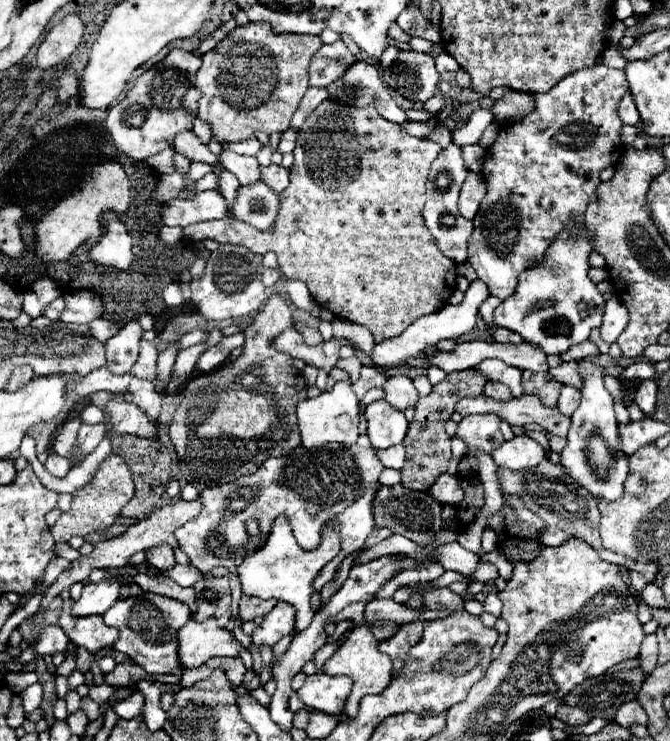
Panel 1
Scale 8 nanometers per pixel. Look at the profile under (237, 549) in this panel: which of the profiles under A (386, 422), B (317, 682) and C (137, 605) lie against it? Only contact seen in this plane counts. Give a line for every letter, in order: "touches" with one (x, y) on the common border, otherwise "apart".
A: touches (371, 442)
B: apart
C: apart

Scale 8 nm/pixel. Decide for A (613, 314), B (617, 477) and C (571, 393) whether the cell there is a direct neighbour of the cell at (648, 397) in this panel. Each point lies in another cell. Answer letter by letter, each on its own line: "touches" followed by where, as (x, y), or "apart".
A: apart
B: apart
C: apart

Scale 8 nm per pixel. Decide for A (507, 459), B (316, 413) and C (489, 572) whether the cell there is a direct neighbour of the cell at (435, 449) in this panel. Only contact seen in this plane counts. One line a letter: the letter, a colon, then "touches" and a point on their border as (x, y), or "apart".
A: apart
B: apart
C: apart

